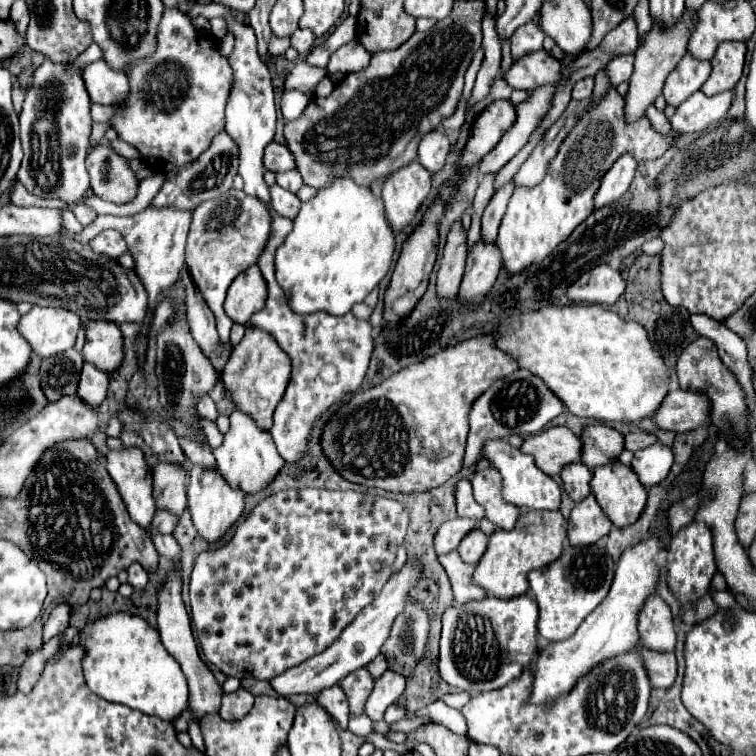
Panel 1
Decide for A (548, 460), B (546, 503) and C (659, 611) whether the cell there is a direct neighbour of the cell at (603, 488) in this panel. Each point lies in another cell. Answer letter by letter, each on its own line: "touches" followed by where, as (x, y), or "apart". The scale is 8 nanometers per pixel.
A: apart
B: apart
C: apart

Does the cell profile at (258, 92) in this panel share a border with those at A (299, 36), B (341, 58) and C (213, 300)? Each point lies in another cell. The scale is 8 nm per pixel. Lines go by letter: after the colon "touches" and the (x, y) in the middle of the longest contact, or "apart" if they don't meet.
A: apart
B: apart
C: touches (255, 196)

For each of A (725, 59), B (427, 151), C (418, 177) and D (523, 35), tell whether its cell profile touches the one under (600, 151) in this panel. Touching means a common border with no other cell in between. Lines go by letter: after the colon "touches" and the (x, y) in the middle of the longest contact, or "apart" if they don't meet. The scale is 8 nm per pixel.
A: apart
B: apart
C: apart
D: apart

